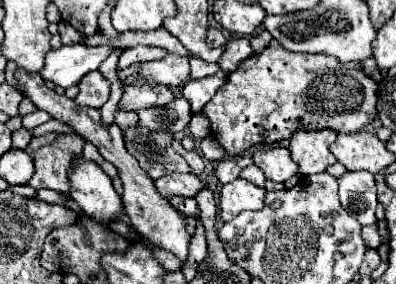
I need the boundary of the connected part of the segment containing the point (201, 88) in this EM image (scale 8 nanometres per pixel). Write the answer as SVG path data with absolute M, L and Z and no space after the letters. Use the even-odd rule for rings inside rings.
M222 70L212 76L206 76L206 78L188 80L182 88L182 96L190 102L194 112L200 112L224 82L226 82L226 72L222 72Z

